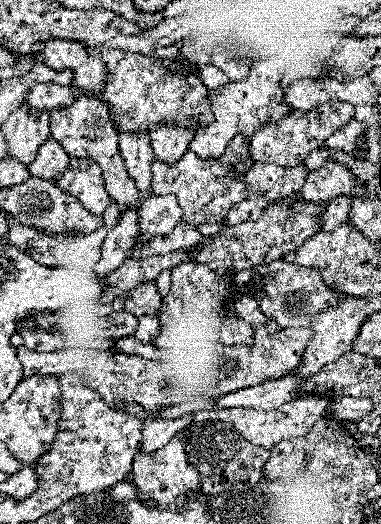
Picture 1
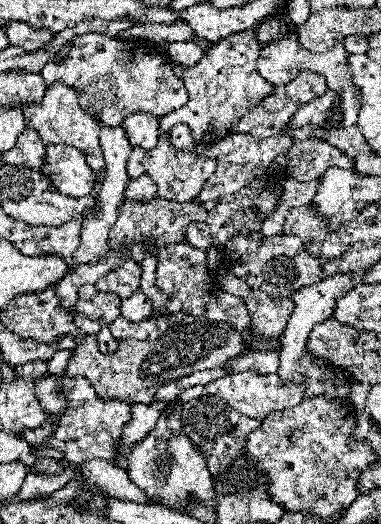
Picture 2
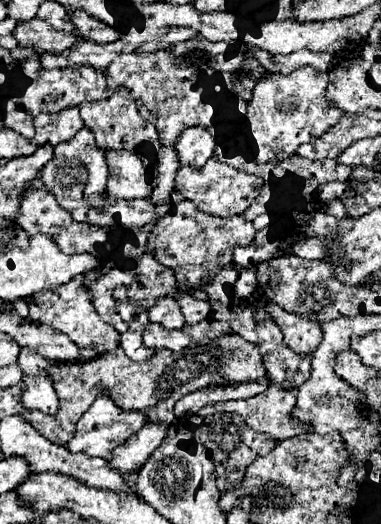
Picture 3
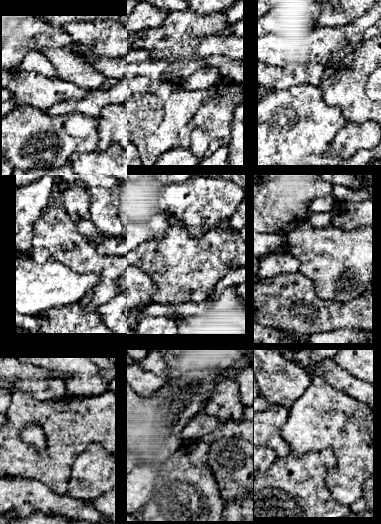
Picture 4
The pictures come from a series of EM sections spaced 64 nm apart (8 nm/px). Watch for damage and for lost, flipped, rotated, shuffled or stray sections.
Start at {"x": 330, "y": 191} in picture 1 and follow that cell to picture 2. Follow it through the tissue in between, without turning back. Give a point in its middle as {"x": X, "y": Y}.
{"x": 308, "y": 159}

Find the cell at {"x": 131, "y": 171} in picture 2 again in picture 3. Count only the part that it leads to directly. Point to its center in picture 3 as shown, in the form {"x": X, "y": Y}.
{"x": 217, "y": 189}

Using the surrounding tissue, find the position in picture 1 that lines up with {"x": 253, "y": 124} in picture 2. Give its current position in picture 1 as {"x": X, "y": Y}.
{"x": 277, "y": 153}

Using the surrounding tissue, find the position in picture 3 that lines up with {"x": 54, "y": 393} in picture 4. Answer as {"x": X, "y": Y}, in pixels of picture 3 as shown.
{"x": 64, "y": 352}

